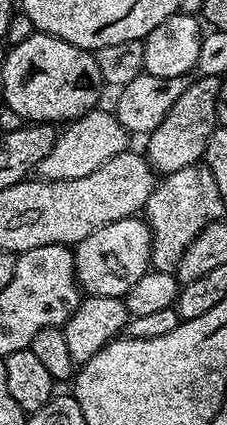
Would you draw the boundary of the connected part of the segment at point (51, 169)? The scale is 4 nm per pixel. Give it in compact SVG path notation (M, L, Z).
M95 108L84 116L74 119L59 133L56 144L44 160L40 160L36 174L39 179L47 182L56 180L76 180L76 176L88 176L96 172L112 156L123 154L128 149L128 135L126 129L120 124L117 113L110 114L103 108Z

